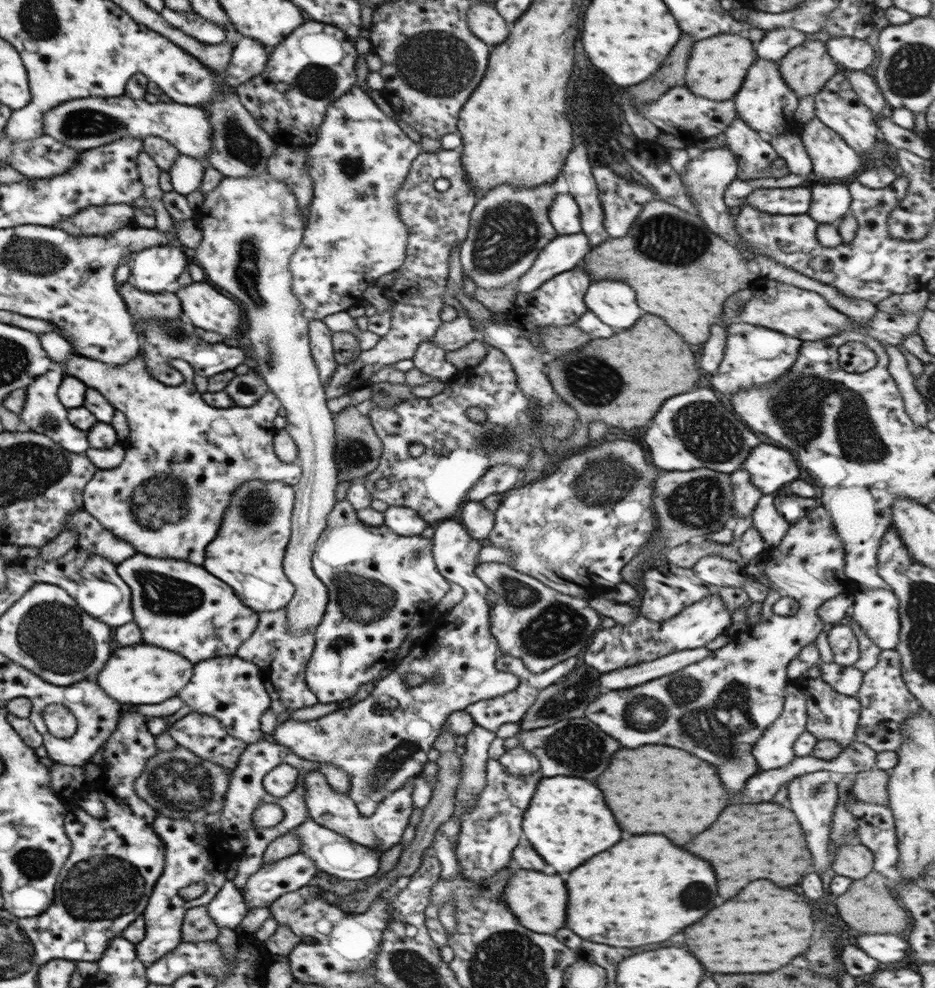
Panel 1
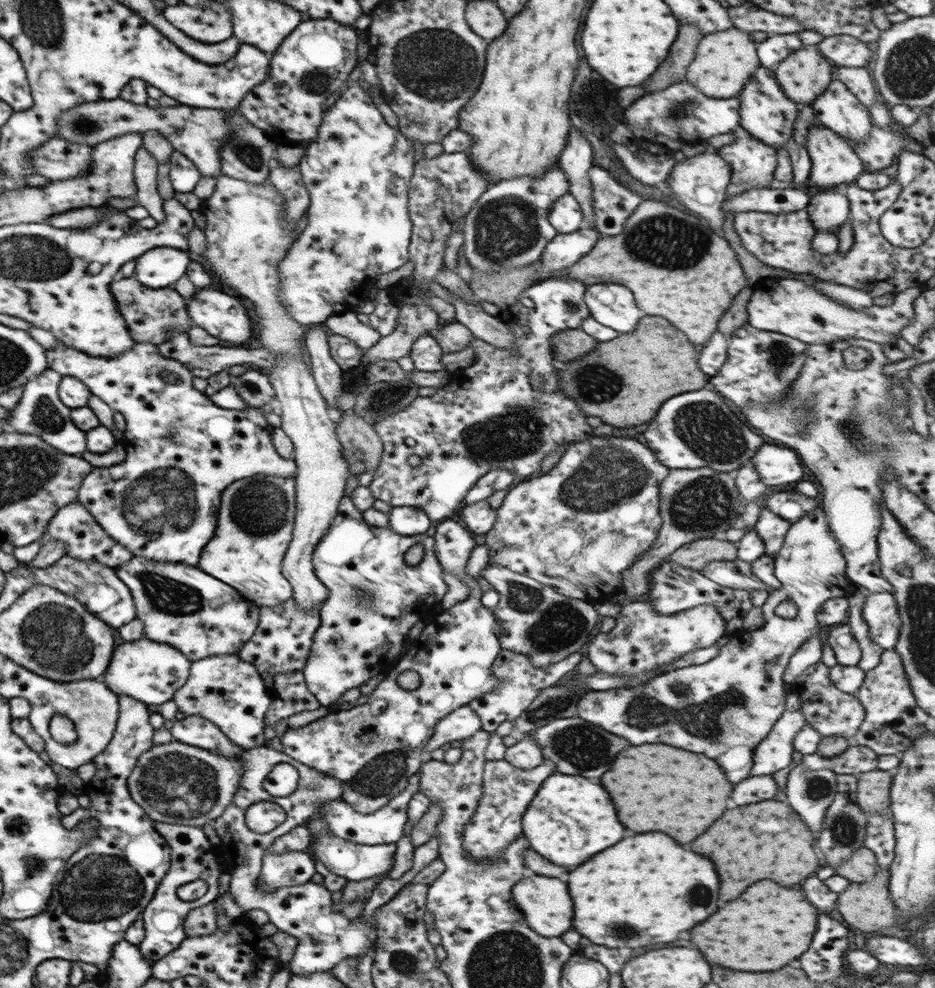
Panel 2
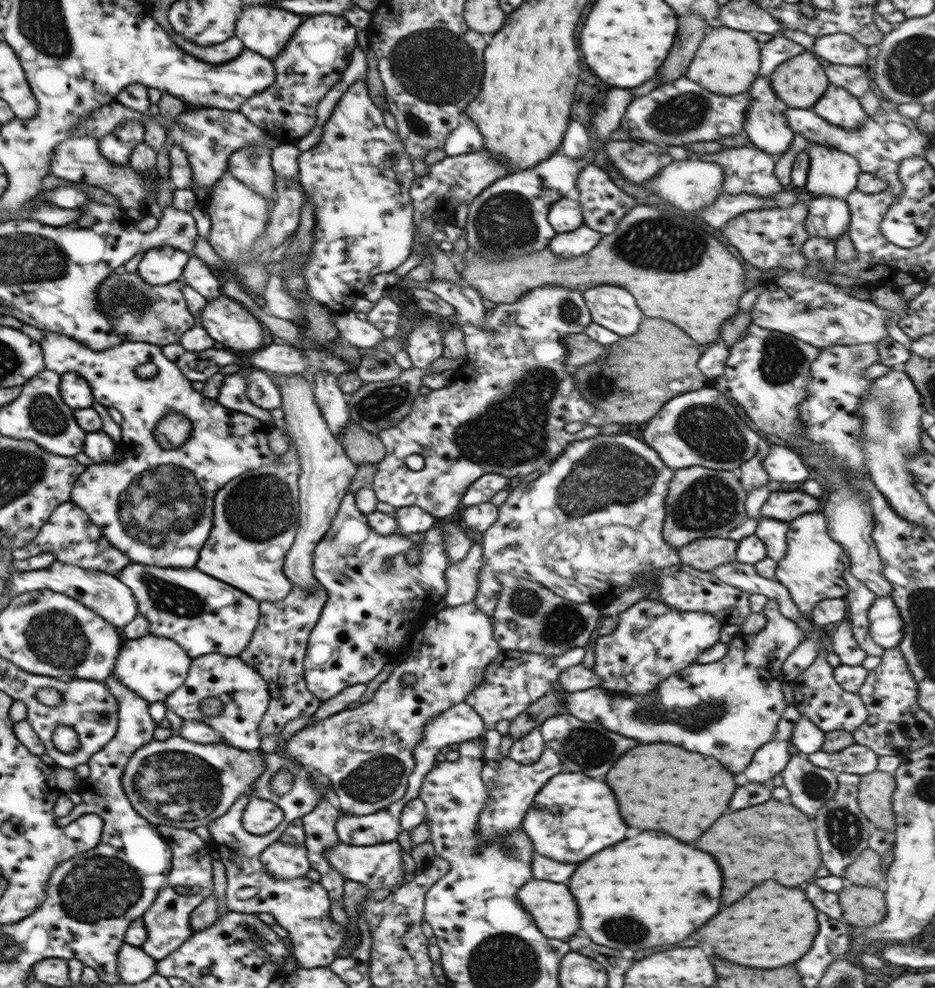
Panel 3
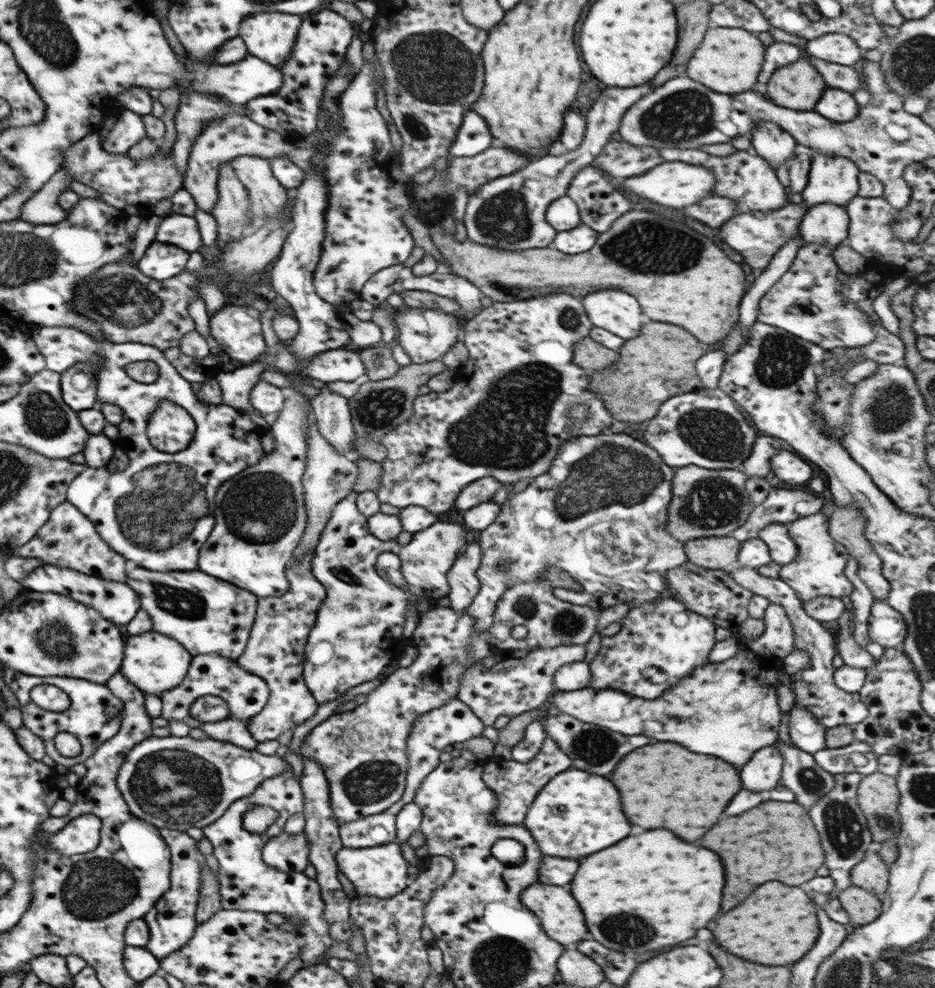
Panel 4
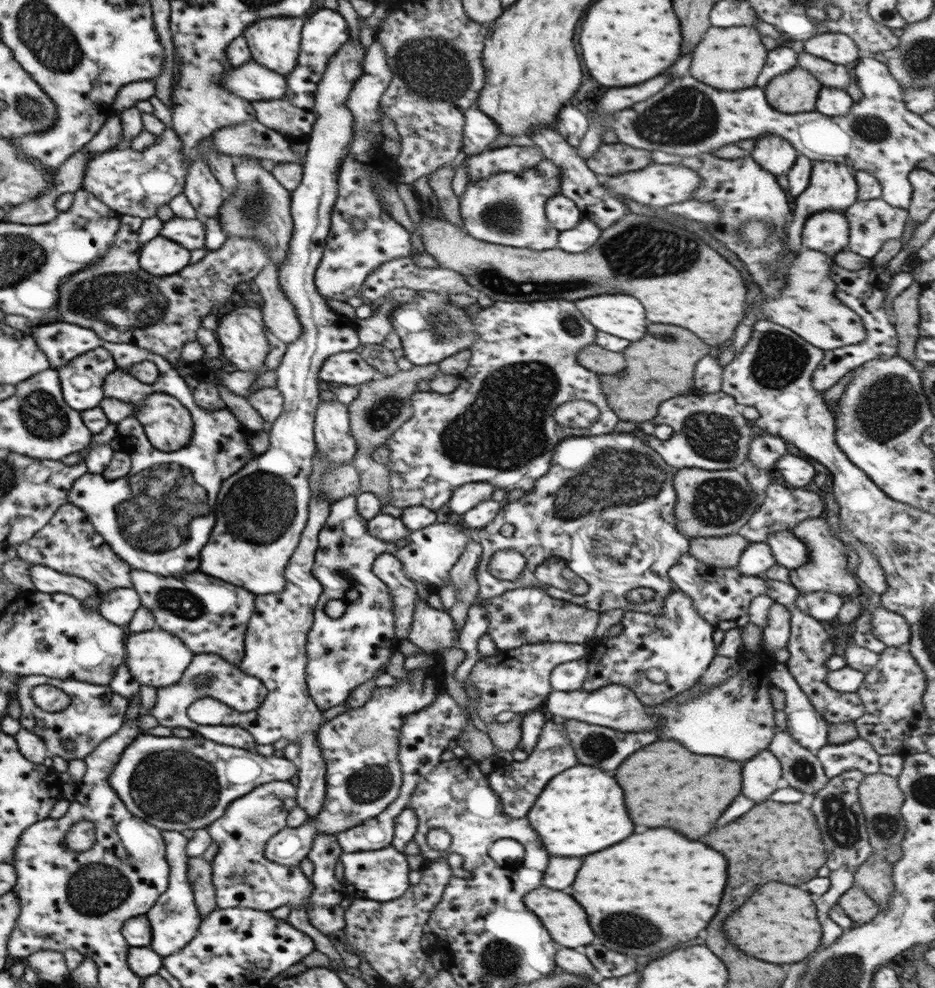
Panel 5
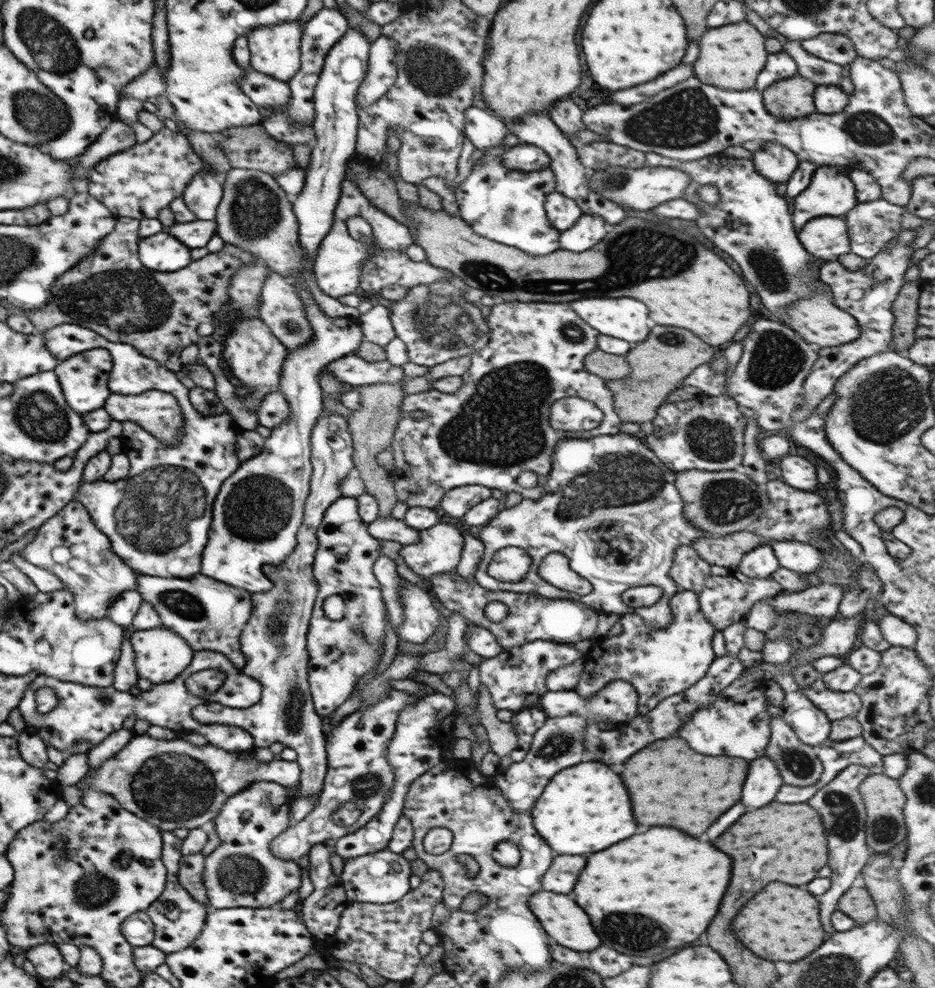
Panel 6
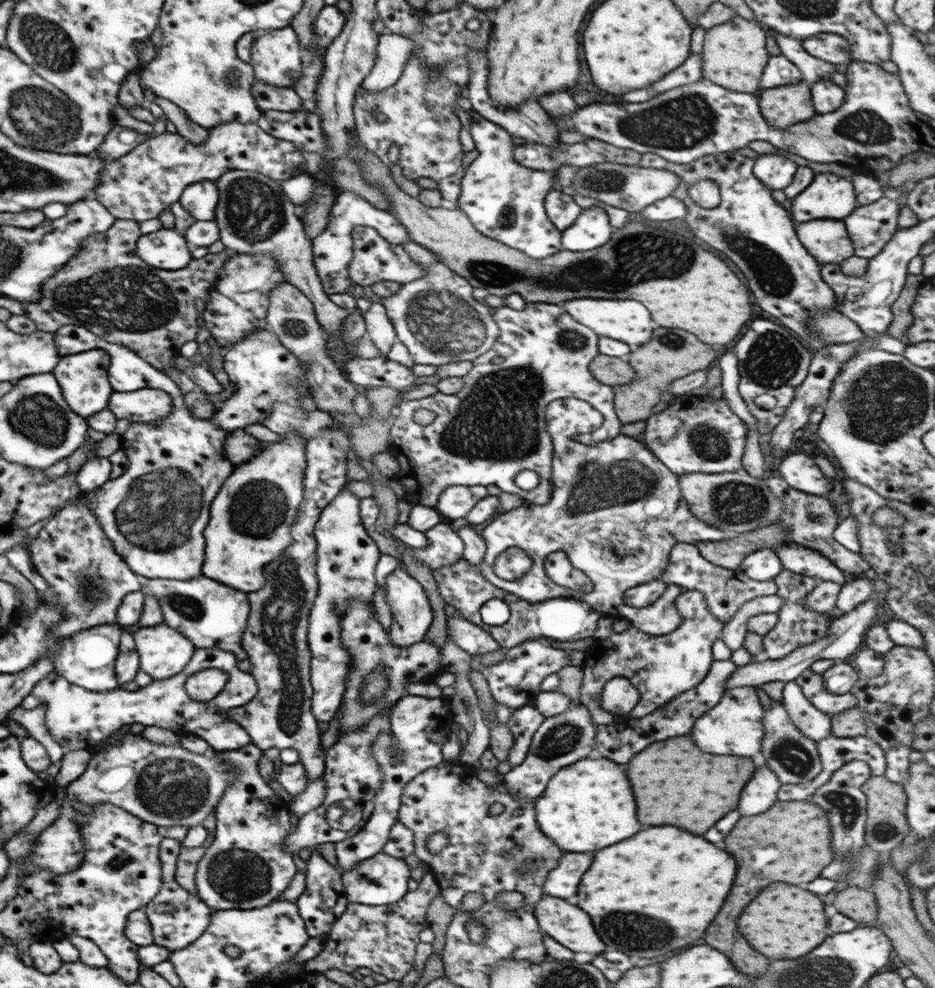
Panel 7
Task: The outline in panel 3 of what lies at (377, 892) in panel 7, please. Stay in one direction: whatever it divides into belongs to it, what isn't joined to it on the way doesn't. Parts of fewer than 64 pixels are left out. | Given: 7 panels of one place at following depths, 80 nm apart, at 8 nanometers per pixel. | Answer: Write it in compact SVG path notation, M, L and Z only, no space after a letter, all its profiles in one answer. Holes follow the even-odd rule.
M338 841L324 850L325 860L344 878L363 884L368 892L377 888L394 888L403 880L400 847L397 841L384 842L367 846L353 846Z

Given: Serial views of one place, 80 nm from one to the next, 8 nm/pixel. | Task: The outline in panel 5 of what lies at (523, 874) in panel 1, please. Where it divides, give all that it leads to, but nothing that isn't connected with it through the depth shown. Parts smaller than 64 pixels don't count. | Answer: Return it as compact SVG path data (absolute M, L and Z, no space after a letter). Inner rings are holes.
M539 886L535 890L529 891L523 897L524 905L530 910L540 921L549 937L557 946L575 949L579 946L587 946L595 940L589 924L587 924L587 916L585 912L579 908L579 904L575 904L575 900L563 892L553 892L546 886Z

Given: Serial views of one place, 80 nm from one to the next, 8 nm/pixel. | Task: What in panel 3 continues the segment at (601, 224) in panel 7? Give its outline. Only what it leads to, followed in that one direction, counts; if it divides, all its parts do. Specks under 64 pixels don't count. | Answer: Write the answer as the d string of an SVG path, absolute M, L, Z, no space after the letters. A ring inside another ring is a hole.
M582 224L571 232L556 233L548 242L547 252L551 252L558 259L579 257L590 252L601 235L600 232L595 232Z

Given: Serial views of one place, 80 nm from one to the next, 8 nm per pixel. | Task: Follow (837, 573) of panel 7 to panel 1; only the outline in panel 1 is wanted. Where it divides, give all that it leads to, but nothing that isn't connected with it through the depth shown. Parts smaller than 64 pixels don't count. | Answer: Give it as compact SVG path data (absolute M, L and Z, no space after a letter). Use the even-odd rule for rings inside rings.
M761 495L756 502L755 509L751 512L752 526L763 539L768 550L775 548L783 538L785 531L790 526L775 511L773 507L774 495Z

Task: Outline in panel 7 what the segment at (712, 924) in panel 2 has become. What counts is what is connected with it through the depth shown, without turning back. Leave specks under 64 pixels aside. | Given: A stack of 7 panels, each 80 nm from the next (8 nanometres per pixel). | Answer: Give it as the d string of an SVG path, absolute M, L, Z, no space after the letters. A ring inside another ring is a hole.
M769 884L755 896L755 900L751 900L751 904L743 908L737 928L739 934L751 946L759 946L757 952L767 958L799 958L825 940L827 918L823 914L823 904L811 892L791 884Z

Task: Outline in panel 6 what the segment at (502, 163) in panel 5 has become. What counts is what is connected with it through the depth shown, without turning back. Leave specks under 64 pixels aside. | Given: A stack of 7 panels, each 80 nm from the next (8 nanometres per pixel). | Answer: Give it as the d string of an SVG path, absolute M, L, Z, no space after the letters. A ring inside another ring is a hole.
M517 144L502 151L502 163L507 169L535 171L550 166L550 158L542 148L532 144Z

